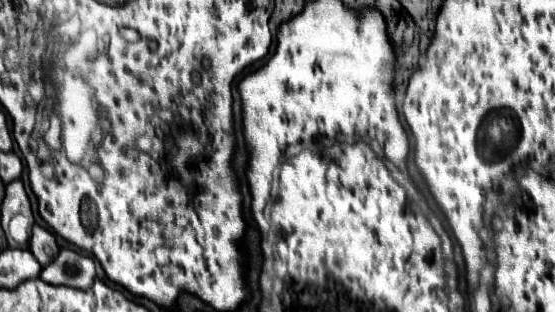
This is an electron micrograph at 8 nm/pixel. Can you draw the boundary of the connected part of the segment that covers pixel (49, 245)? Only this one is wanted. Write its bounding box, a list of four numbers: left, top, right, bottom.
[29,226,57,264]

